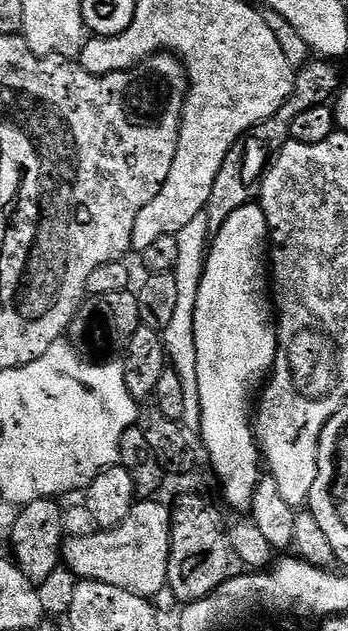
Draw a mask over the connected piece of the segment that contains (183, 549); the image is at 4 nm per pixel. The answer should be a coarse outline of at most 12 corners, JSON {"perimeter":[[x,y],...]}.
{"perimeter":[[207,502],[172,510],[167,589],[201,602],[229,577],[230,549]]}

